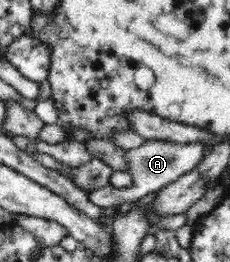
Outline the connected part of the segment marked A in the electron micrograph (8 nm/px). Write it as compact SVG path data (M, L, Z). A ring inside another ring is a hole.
M144 139L144 143L136 149L124 150L124 158L128 162L128 172L133 186L116 188L111 183L104 188L88 192L88 199L100 207L117 207L122 203L138 201L148 193L158 192L164 186L176 181L185 173L196 169L204 157L204 143L172 143L159 139Z

